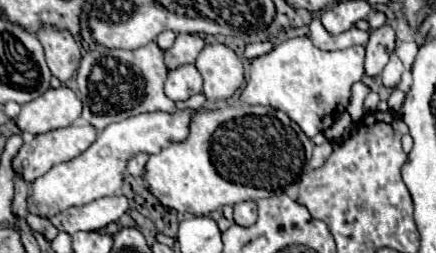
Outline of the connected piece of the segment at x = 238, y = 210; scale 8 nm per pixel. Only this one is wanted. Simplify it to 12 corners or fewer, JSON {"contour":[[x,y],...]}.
{"contour":[[241,202],[233,206],[233,220],[251,226],[257,220],[257,204]]}

